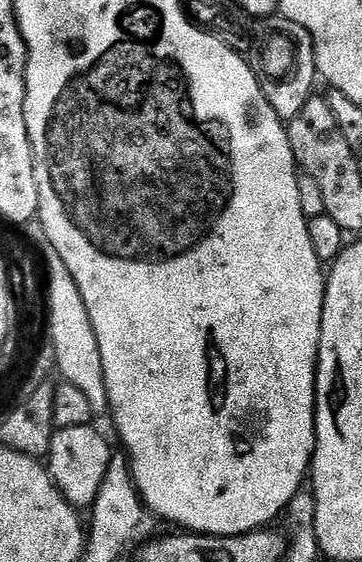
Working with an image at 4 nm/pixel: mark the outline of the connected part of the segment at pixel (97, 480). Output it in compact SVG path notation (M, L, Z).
M66 427L57 429L52 434L46 468L63 497L76 506L77 510L84 511L91 507L94 499L98 499L98 487L102 487L102 479L106 479L106 467L110 467L110 459L113 456L114 449L108 446L107 439L96 427Z

